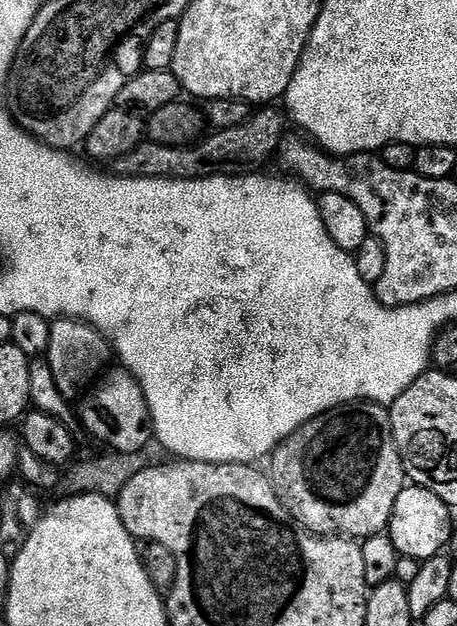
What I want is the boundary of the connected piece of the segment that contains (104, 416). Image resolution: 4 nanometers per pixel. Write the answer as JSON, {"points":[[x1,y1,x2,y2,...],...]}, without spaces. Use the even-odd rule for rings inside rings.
{"points":[[110,372,100,382,102,385,94,391,93,398,86,403,81,417,85,420,86,427,99,440,106,441,110,445,108,447,110,450,118,453,139,451,143,446,150,444,155,433,151,424,149,401,145,398,145,389,132,372,112,373]]}

